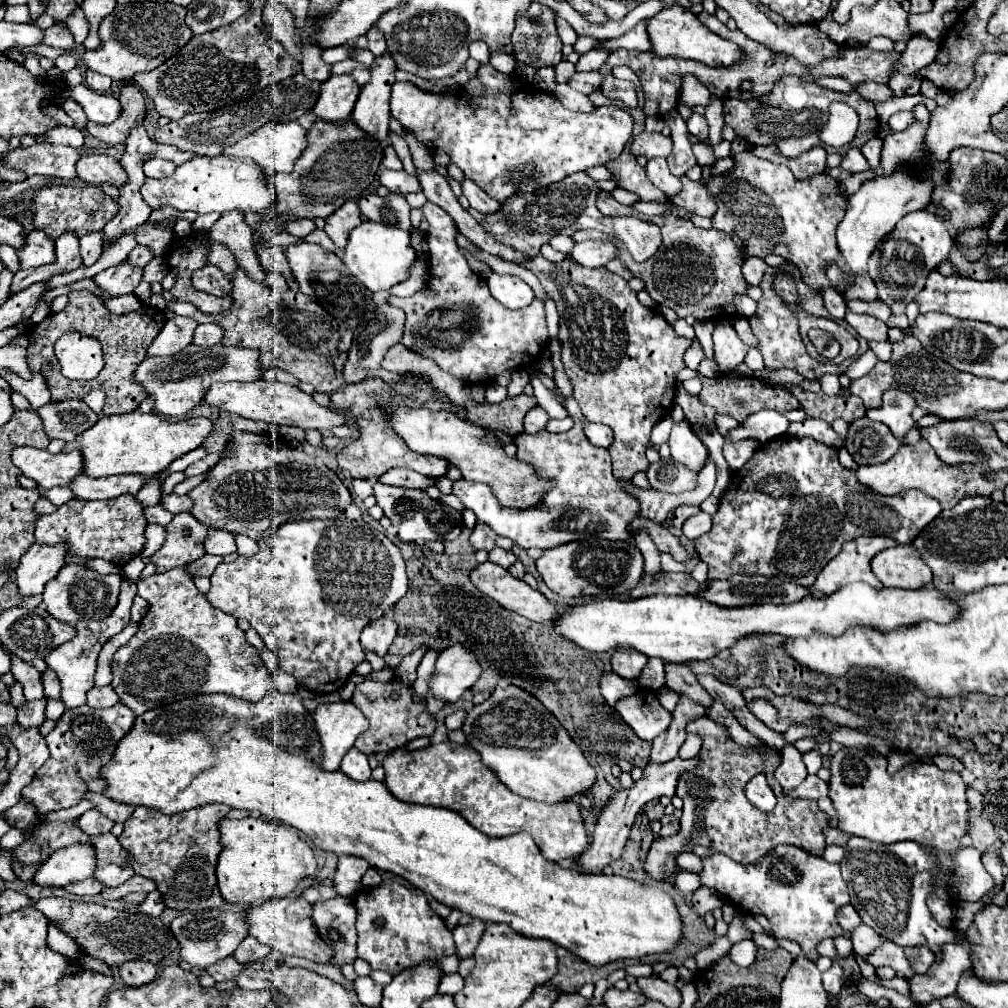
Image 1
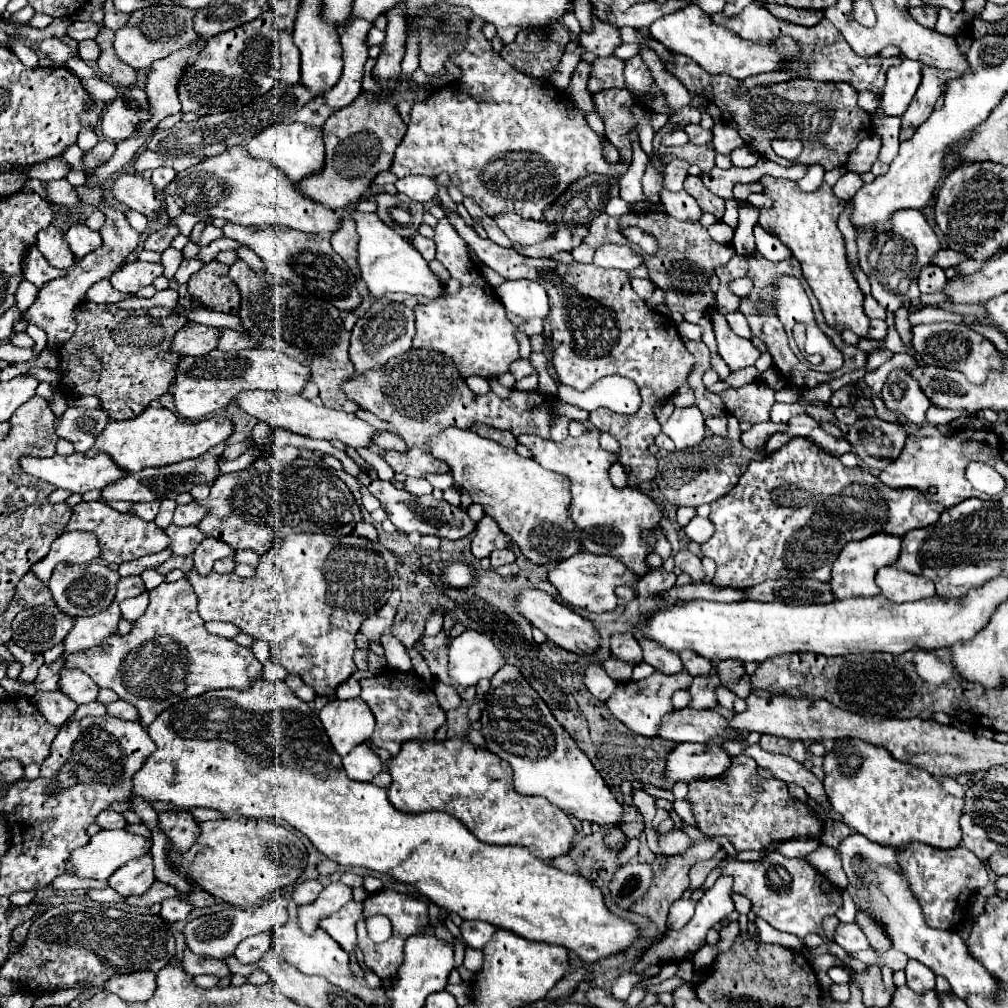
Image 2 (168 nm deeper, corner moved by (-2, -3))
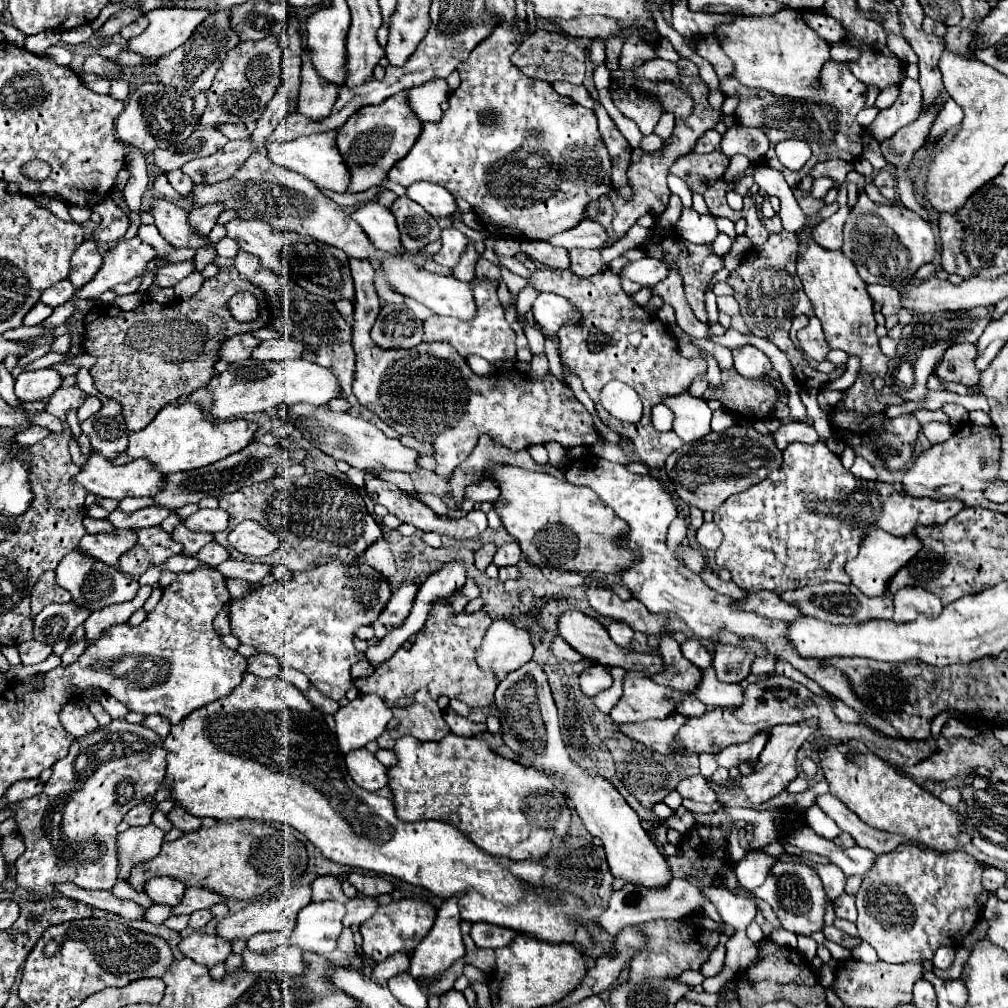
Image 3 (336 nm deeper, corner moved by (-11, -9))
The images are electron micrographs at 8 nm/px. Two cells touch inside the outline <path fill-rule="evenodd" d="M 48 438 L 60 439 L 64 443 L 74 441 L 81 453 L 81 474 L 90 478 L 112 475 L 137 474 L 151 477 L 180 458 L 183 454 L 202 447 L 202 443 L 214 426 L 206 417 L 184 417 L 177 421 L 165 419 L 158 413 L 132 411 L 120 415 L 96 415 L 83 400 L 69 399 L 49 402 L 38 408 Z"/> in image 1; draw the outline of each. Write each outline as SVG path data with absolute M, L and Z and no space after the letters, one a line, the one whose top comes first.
M69 399L49 402L38 408L48 438L72 442L78 435L96 424L96 415L83 400Z
M132 411L120 415L101 415L94 426L85 430L73 440L76 450L81 453L81 474L90 478L111 477L112 475L137 474L137 477L151 477L165 470L165 468L180 458L183 454L202 447L202 443L214 426L206 417L184 417L177 421L165 419L158 413L145 413Z

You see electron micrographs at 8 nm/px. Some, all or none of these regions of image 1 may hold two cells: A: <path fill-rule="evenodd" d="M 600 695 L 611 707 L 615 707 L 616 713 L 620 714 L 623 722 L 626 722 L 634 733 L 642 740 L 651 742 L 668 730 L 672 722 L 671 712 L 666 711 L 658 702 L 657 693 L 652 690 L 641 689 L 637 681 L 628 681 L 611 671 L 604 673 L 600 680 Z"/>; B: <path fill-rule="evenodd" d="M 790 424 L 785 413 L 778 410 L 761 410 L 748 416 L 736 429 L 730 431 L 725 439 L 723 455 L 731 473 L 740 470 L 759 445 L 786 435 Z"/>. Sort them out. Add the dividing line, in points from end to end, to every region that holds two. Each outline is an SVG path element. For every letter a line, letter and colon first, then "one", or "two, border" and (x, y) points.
A: two, border (640, 688), (630, 696), (623, 697), (615, 707)
B: two, border (726, 439), (735, 441), (743, 438), (753, 438), (759, 444)

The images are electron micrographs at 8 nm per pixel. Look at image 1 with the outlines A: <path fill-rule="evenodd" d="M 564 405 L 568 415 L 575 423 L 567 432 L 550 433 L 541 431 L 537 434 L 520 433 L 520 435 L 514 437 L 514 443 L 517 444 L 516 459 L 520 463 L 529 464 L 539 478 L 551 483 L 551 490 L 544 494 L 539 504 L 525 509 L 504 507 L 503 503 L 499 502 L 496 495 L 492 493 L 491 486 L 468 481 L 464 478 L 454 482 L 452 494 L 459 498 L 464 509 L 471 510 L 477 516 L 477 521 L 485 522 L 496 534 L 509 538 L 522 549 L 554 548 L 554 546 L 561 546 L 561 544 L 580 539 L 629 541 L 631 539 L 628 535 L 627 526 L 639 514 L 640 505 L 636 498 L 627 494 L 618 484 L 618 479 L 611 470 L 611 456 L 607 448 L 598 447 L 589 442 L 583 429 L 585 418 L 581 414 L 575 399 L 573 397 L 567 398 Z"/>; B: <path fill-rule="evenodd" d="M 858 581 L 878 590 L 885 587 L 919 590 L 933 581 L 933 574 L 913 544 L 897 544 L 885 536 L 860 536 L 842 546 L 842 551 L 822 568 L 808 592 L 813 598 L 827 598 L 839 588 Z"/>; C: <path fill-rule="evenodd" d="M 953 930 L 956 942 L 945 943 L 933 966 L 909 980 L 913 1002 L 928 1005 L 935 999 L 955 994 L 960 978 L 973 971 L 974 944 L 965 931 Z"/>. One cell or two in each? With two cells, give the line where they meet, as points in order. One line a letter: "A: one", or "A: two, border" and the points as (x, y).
A: one
B: two, border (897, 544), (887, 546), (878, 551), (869, 561), (871, 571), (885, 586)
C: one

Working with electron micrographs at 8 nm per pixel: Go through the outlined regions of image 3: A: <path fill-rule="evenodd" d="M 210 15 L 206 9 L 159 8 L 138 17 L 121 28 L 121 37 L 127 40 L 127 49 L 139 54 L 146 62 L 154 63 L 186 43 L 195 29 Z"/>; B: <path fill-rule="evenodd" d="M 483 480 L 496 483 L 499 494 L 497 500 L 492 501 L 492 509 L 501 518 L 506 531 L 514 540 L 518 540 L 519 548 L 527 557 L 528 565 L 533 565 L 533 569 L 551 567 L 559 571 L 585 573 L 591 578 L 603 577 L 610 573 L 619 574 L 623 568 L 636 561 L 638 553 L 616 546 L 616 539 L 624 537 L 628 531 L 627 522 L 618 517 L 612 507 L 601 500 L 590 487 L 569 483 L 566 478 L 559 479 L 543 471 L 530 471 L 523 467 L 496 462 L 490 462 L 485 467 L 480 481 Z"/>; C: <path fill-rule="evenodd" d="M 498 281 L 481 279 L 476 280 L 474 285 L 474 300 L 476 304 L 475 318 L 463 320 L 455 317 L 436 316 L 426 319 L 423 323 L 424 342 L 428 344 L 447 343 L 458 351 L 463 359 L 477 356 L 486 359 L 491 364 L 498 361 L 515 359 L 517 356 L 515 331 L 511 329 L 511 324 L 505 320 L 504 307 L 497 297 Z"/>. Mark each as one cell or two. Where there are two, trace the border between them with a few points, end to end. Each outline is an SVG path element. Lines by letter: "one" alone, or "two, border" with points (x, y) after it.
A: two, border (146, 14), (145, 16), (148, 21), (146, 27), (128, 40)
B: one
C: one

